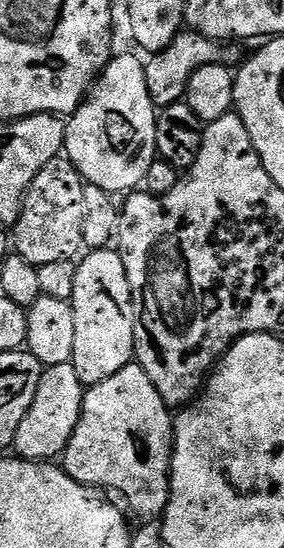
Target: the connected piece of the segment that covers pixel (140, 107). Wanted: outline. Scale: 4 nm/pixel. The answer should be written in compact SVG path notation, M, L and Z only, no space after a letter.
M114 54L79 109L68 116L64 154L88 186L110 193L132 192L144 184L147 169L158 158L155 141L158 110L151 101L151 93L147 93L145 63L133 55Z

